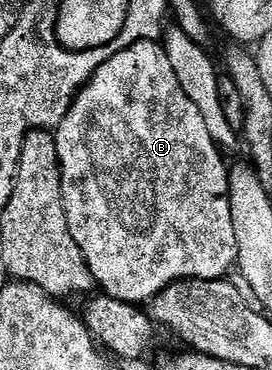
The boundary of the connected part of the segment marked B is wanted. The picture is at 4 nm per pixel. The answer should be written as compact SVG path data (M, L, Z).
M146 39L140 43L129 45L118 51L105 65L95 70L95 75L76 95L69 113L61 121L54 132L57 141L57 153L63 178L63 208L65 221L69 221L69 233L73 233L73 241L77 241L77 249L85 257L89 269L93 273L98 290L102 294L113 297L117 301L125 301L136 305L146 304L159 295L169 285L179 283L183 279L222 279L227 270L236 266L237 233L233 233L233 213L229 201L229 163L226 163L224 152L209 137L209 128L205 125L197 105L189 101L189 93L181 89L181 81L177 81L177 73L173 73L173 65L169 61L169 53L162 42Z

